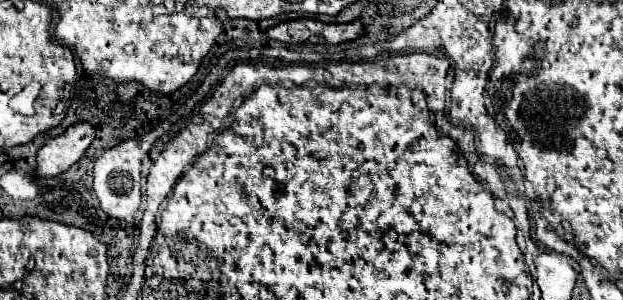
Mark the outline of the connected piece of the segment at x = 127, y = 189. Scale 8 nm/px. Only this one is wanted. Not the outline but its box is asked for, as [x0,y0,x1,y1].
[94,121,167,221]

